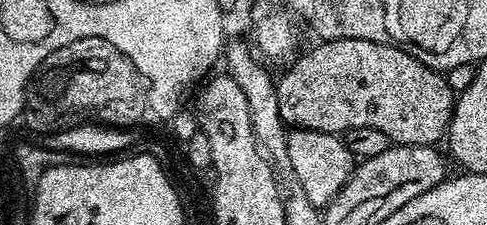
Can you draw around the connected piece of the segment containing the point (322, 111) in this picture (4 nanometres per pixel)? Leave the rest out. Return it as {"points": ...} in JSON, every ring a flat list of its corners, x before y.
{"points":[[328,39,315,44,307,55,299,54,289,64,291,67,282,76,277,76,276,101,280,105,280,117,286,122,287,128,341,136,357,127,371,127,380,129,380,133,390,138,391,144,403,147,432,147,447,138,456,93,448,85,443,72,424,65,403,47,396,47,392,43]]}

